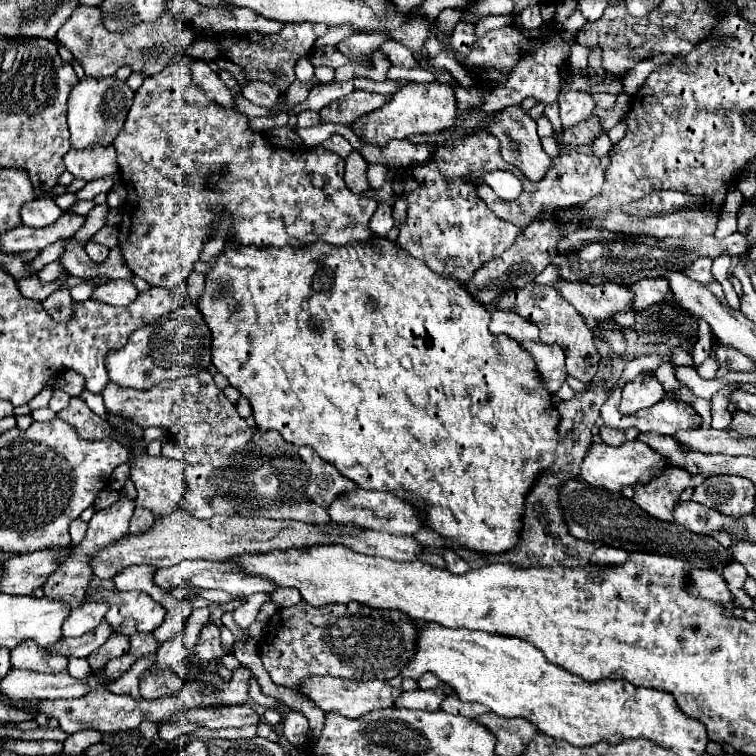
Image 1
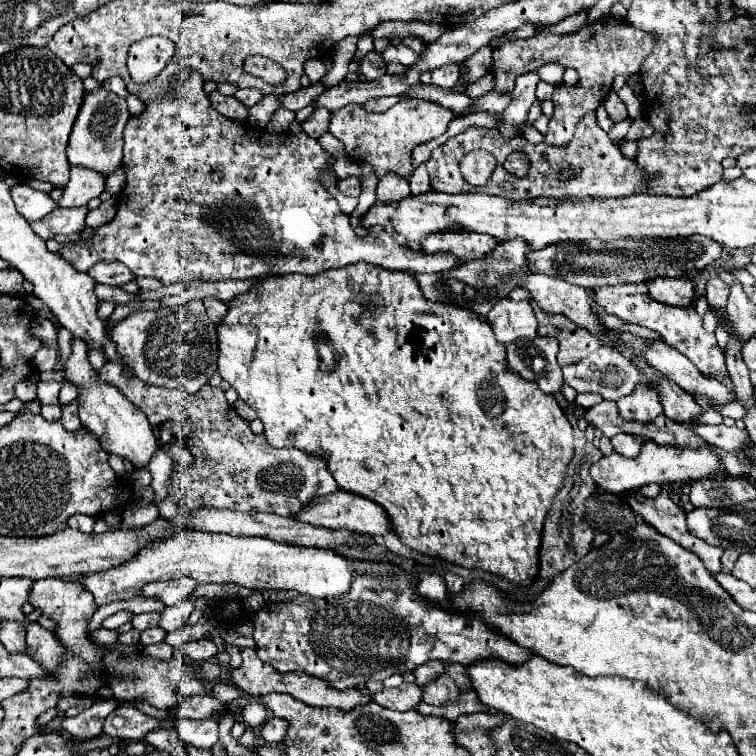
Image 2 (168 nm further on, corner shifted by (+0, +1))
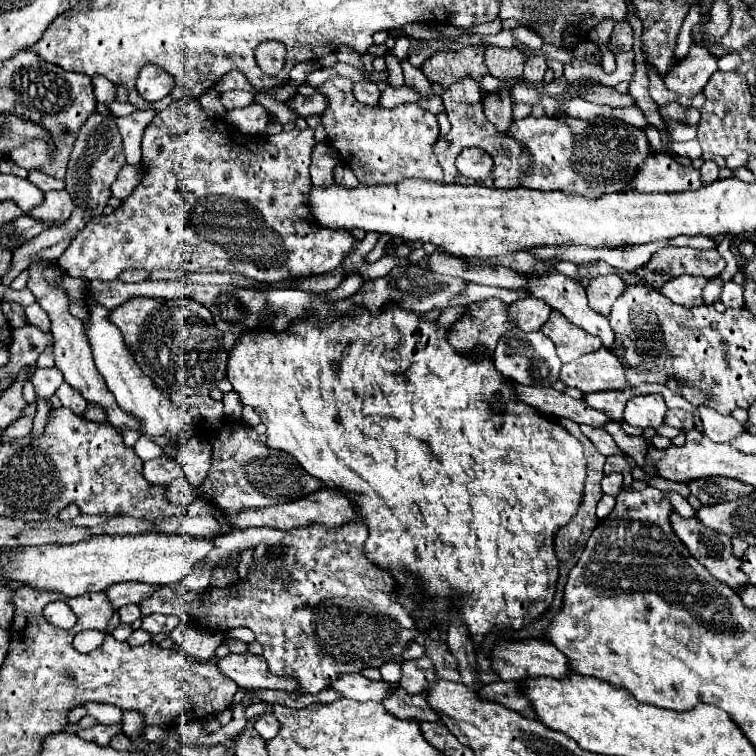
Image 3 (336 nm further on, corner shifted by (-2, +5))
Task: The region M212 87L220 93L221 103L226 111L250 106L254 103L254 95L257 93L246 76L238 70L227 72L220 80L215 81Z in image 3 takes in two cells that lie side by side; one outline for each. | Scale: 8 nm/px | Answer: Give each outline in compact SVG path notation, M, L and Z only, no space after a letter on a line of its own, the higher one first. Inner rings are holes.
M231 70L230 72L227 72L227 74L222 76L220 80L215 81L212 84L212 87L214 87L219 93L234 89L257 93L257 90L250 85L249 80L246 79L246 76L244 76L242 72L238 72L238 70Z
M230 90L220 93L222 106L227 110L244 108L254 103L255 93L245 92L245 90Z

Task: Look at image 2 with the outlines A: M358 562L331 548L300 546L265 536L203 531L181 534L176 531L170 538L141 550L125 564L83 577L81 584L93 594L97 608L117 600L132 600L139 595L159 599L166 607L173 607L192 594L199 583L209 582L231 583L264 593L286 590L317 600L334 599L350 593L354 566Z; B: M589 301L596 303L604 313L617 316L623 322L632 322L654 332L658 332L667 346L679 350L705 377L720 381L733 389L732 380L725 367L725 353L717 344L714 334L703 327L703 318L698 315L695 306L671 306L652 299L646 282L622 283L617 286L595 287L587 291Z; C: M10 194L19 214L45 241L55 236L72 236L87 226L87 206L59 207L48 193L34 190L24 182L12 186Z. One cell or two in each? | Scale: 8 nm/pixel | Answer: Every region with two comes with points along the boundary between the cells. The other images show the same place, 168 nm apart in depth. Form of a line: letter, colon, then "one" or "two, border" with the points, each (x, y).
A: two, border (198, 583), (190, 576), (155, 580), (148, 582), (139, 591), (139, 594)
B: one
C: two, border (59, 207), (45, 216), (31, 223)

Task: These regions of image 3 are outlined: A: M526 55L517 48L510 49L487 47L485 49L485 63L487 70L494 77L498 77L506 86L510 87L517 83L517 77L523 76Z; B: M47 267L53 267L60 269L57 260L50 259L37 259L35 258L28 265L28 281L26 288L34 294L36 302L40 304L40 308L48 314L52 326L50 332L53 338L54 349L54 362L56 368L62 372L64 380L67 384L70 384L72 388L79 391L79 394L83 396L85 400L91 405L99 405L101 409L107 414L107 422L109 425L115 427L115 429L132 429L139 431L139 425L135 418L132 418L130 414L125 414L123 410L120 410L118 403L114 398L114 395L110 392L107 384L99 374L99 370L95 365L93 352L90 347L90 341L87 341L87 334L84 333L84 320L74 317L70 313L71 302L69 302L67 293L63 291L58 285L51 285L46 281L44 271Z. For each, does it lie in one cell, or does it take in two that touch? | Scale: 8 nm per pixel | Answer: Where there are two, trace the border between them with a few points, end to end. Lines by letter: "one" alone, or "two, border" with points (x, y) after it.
A: one
B: one

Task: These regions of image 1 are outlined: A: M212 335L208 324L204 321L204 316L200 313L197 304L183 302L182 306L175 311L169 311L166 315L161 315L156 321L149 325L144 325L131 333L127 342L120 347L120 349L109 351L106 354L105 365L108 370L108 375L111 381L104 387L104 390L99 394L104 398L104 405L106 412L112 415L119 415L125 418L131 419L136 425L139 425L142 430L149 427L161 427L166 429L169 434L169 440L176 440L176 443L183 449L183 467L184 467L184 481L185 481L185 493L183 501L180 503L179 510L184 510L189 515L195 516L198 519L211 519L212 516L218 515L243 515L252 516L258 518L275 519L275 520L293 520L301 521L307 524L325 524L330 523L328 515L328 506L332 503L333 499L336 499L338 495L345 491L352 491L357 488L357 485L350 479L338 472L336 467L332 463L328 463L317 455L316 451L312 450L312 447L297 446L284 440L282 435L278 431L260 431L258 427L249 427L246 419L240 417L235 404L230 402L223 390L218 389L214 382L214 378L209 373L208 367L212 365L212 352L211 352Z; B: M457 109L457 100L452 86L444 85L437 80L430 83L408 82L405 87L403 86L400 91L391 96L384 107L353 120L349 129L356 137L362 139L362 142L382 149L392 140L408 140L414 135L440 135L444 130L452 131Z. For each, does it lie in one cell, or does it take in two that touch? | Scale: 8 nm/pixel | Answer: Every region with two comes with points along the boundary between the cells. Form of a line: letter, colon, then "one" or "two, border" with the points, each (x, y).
A: two, border (206, 370), (188, 376), (164, 379), (149, 388), (122, 386), (111, 380)
B: one

